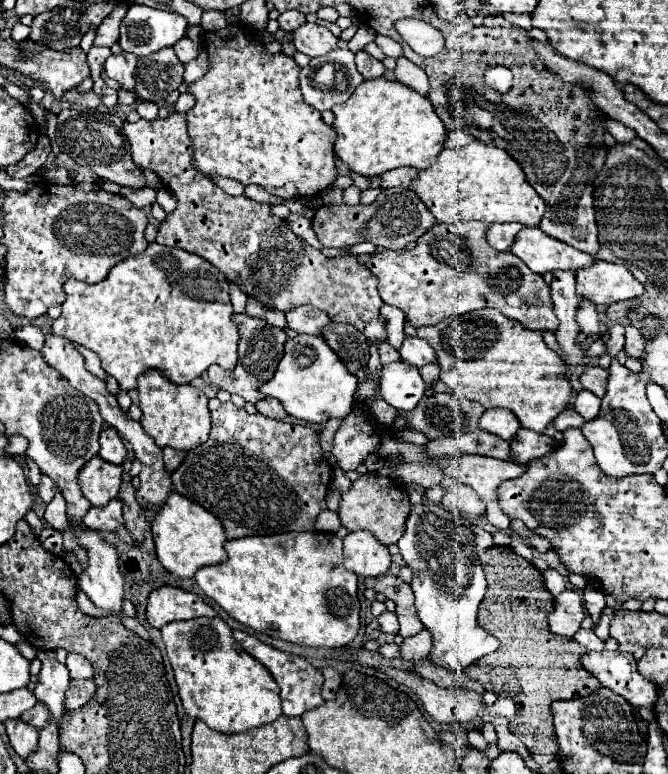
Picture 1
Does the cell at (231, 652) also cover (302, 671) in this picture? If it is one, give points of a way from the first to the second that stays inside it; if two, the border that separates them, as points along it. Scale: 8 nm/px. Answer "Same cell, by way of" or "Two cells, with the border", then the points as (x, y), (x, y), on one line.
Two cells, with the border (232, 630), (234, 640), (237, 640), (238, 644), (250, 656), (259, 660), (270, 671), (272, 678), (276, 681), (281, 698), (282, 715)

